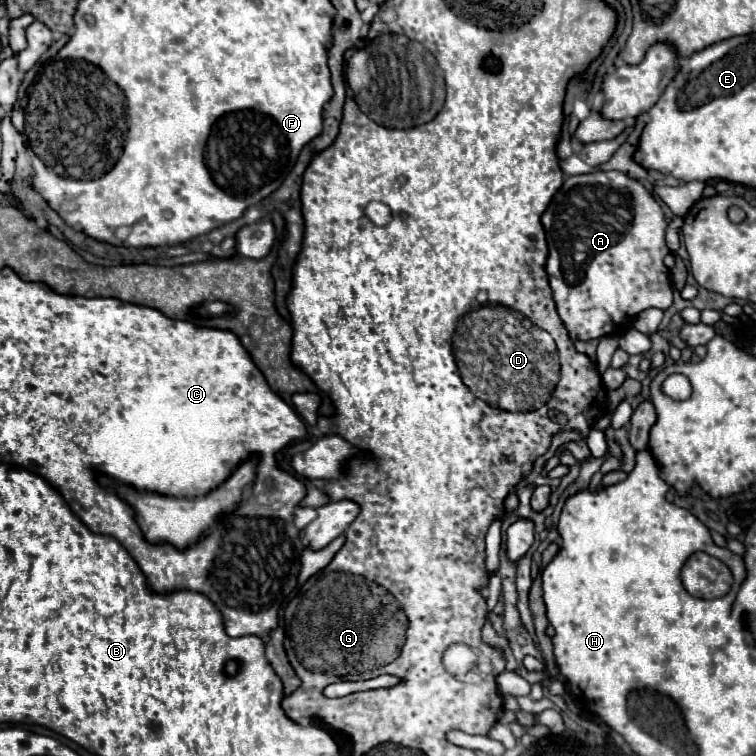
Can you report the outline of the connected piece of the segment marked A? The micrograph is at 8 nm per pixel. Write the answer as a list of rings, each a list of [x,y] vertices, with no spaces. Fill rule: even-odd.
[[[603,170],[569,176],[543,212],[541,224],[549,246],[545,272],[549,276],[557,314],[573,340],[587,342],[593,338],[617,334],[621,324],[631,324],[643,310],[667,310],[673,304],[669,268],[663,264],[663,258],[669,252],[665,244],[667,220],[651,190],[637,180],[625,176],[623,172]]]

